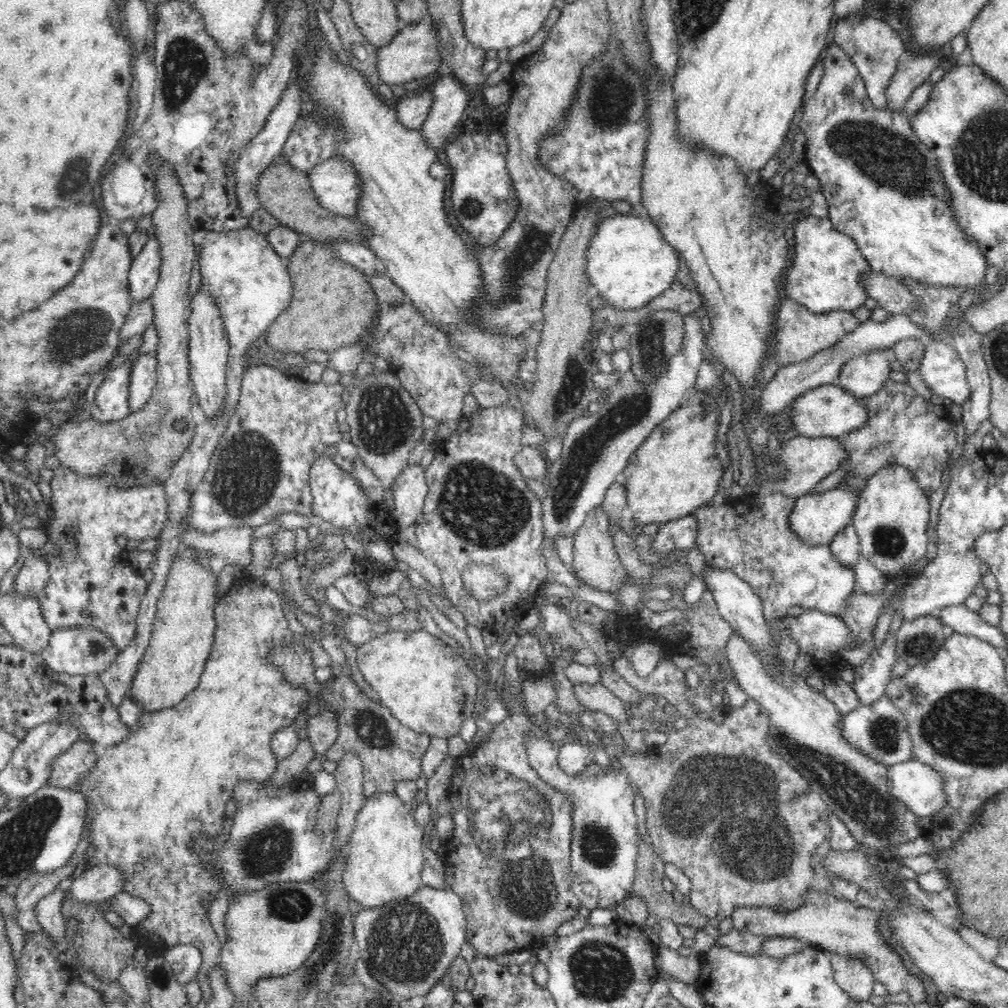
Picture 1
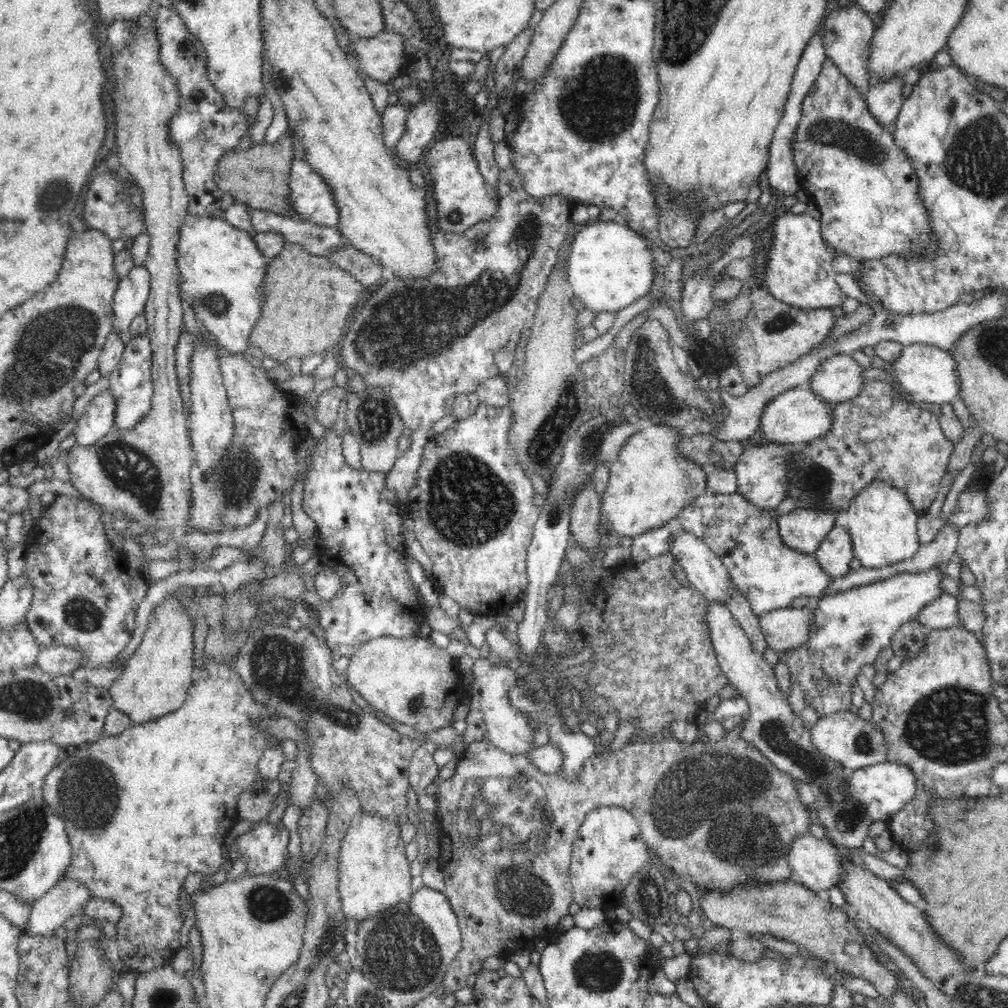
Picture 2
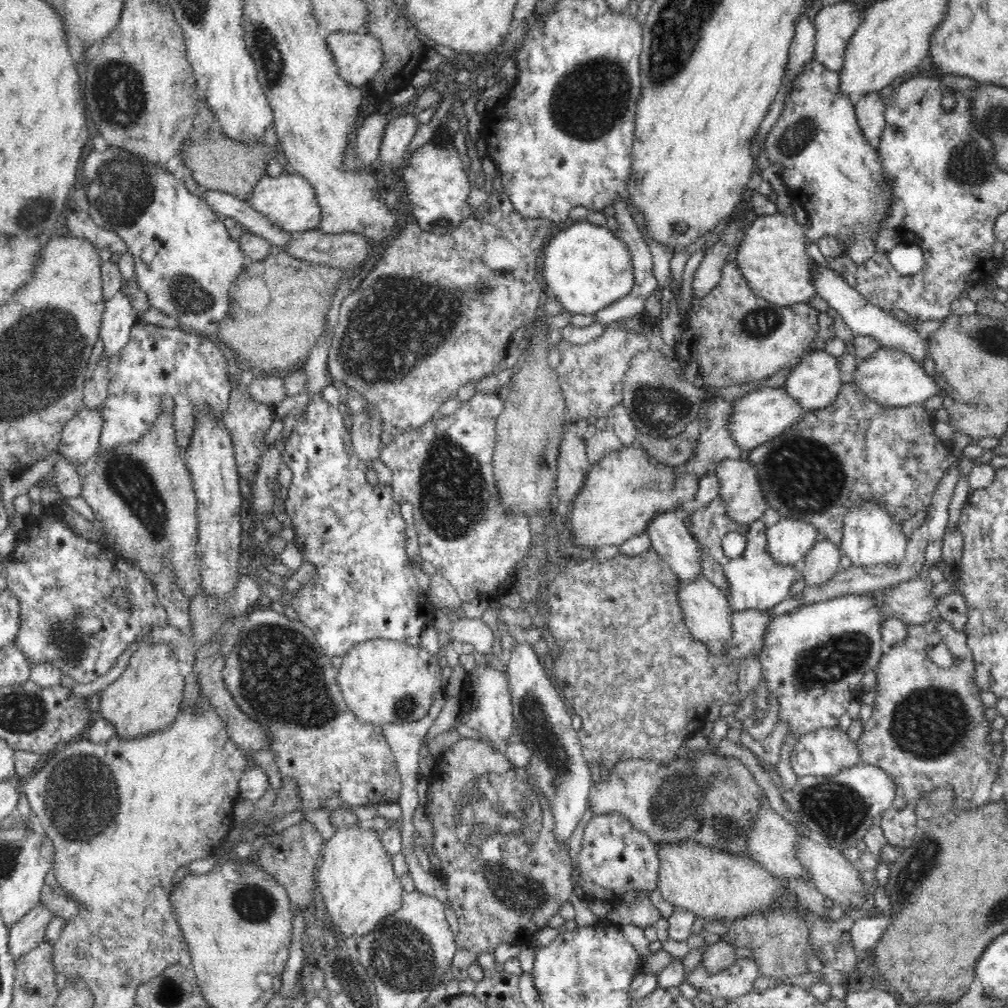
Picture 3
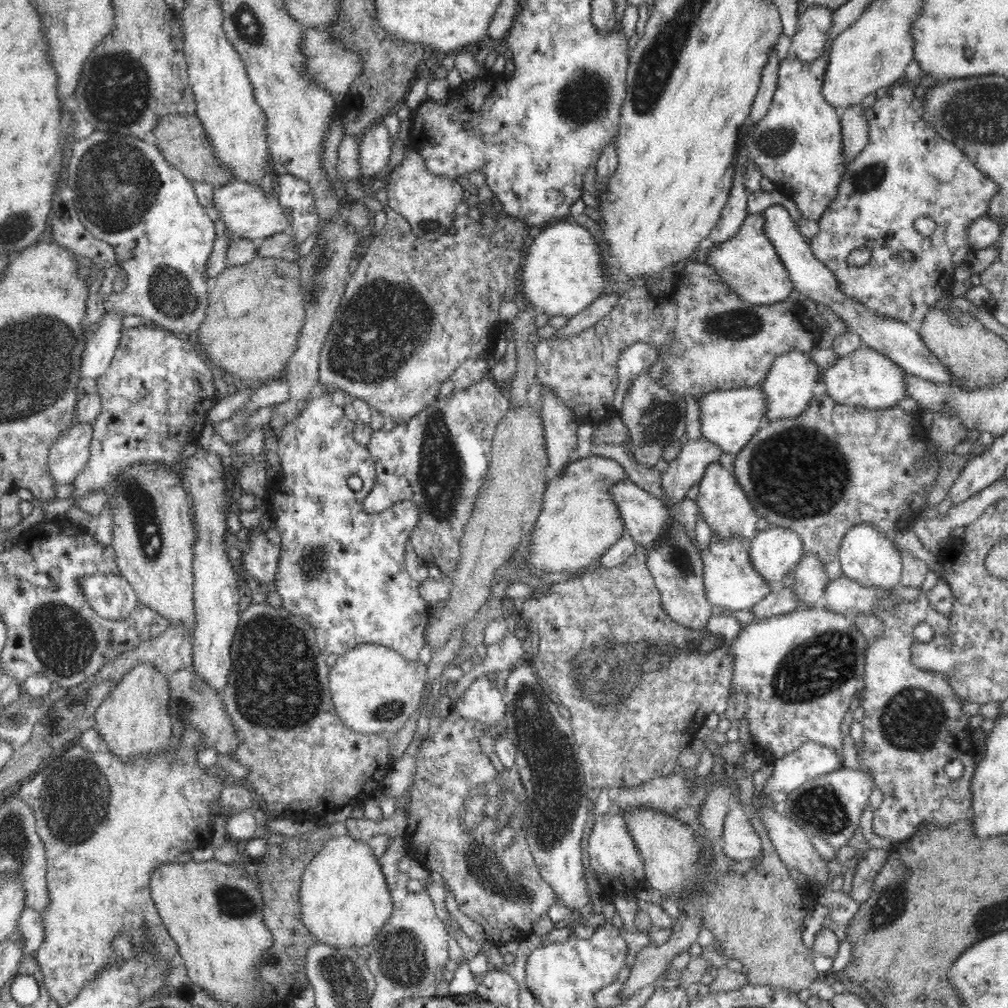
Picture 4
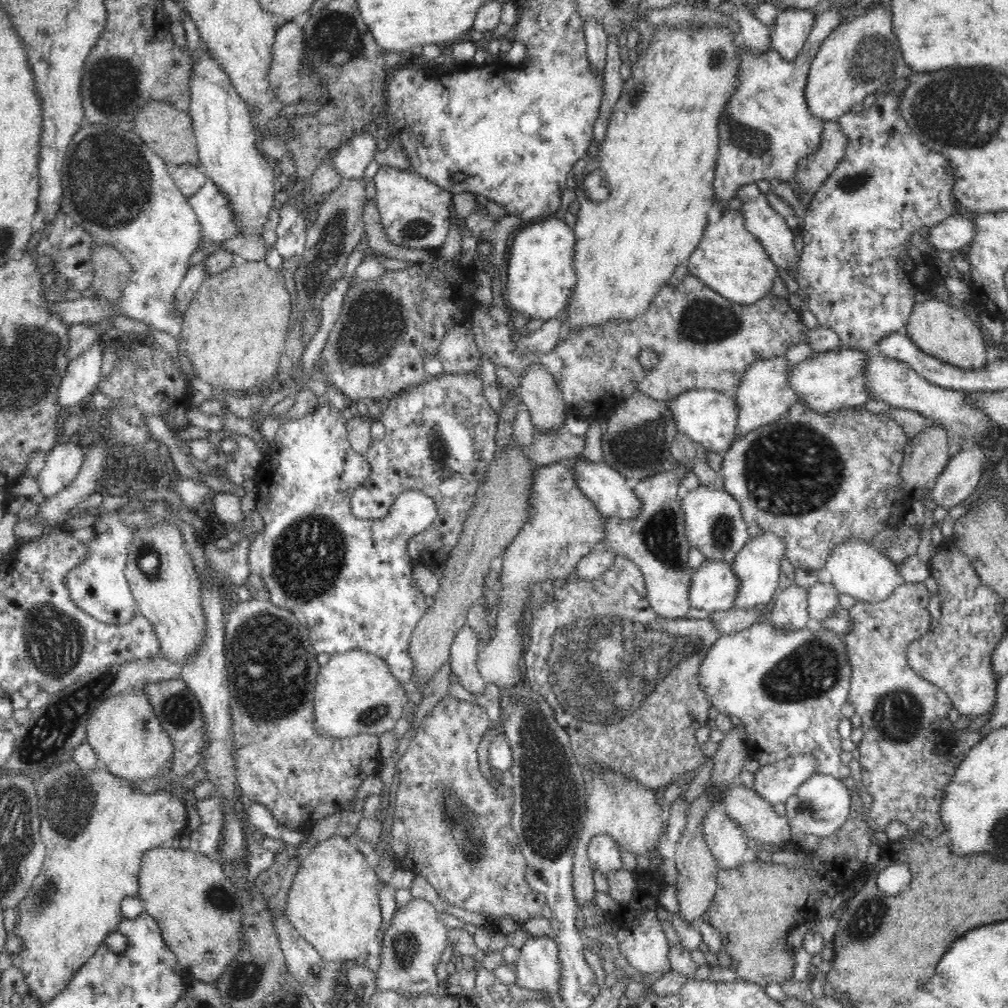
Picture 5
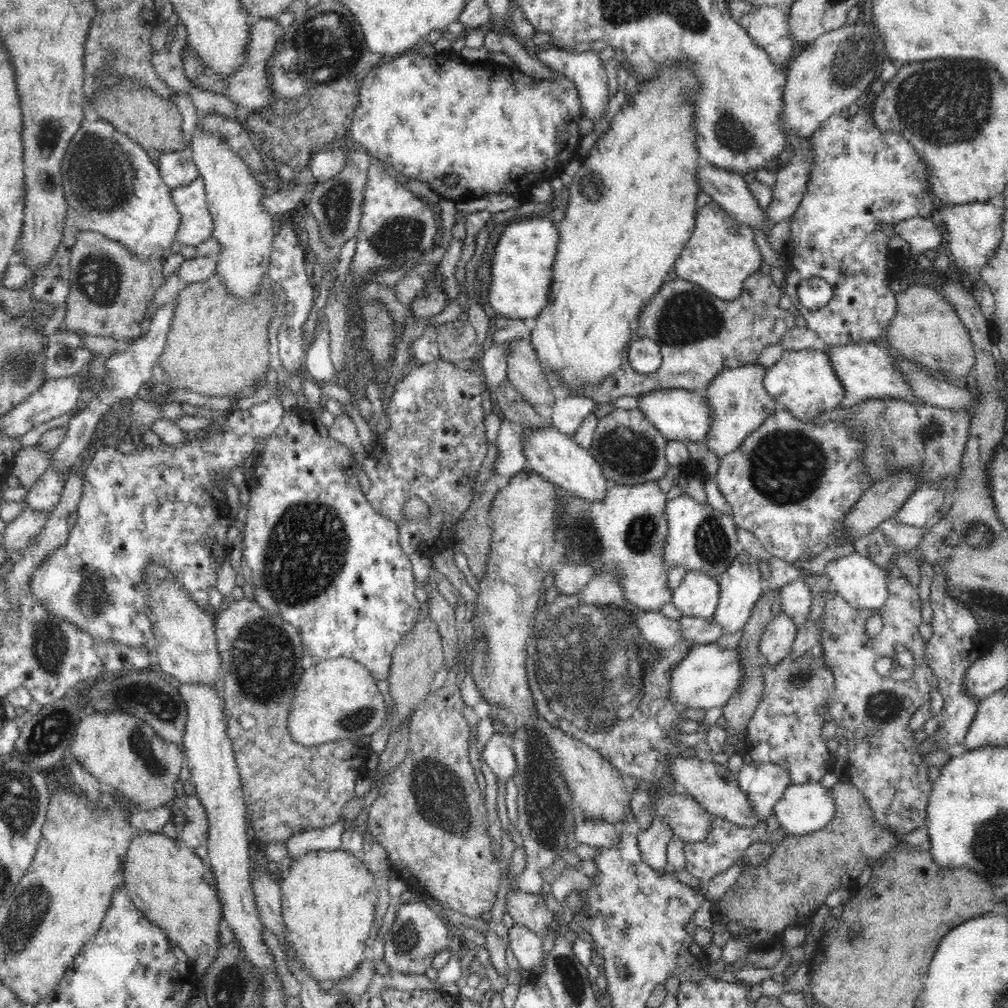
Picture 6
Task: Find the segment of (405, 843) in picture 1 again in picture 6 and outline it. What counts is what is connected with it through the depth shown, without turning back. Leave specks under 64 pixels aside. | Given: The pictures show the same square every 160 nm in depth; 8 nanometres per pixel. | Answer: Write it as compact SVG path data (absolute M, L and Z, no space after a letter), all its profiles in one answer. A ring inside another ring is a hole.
M337 849L337 850L316 850L306 852L299 855L299 858L292 864L289 870L286 872L286 878L282 882L281 886L281 911L282 922L284 924L285 931L283 932L283 938L286 943L292 947L294 955L296 955L296 961L301 964L301 968L305 968L310 973L312 978L316 978L320 982L324 980L333 980L338 982L342 978L350 978L356 968L359 968L361 963L366 959L369 953L366 951L366 940L372 936L372 926L374 926L374 914L376 914L376 904L378 904L378 892L379 881L372 875L367 869L367 866L358 858L355 858L352 853Z

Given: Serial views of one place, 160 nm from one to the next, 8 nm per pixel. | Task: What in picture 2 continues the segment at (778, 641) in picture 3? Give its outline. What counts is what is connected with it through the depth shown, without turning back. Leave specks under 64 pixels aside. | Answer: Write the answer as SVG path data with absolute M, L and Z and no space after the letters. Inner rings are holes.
M940 565L939 568L933 567L922 573L898 573L883 581L824 595L812 604L814 620L809 628L808 642L786 652L779 651L778 655L779 662L789 668L790 676L802 688L805 704L812 704L820 719L842 710L849 710L852 705L852 686L857 683L856 678L862 666L873 664L876 656L891 645L891 638L902 623L906 624L916 619L925 604L934 600L940 593L945 593L941 583L941 576L946 575L944 567Z

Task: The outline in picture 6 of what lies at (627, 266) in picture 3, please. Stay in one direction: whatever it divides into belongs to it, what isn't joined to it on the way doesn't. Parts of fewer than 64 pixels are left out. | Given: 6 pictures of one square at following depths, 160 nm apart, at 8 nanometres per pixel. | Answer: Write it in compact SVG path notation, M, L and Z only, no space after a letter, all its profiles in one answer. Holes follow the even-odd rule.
M548 216L510 224L500 234L490 261L488 311L508 319L537 318L549 299L551 270L559 234Z

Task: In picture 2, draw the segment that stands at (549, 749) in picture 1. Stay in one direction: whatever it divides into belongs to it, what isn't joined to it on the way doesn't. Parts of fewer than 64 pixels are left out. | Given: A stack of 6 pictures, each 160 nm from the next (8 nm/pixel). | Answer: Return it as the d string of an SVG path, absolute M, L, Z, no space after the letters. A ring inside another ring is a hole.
M480 657L473 664L471 678L471 698L466 719L467 729L463 732L463 744L488 740L494 746L514 754L527 754L535 747L535 728L515 706L512 706L508 692L519 680L521 670L510 666L495 666L489 659ZM600 806L586 815L574 842L572 855L570 873L573 901L581 907L601 908L609 913L619 905L632 878L653 862L635 816L621 806Z

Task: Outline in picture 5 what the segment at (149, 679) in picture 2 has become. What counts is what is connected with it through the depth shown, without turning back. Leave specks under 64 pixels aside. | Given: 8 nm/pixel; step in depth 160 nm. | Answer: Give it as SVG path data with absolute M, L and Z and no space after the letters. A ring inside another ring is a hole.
M132 690L104 700L90 716L87 726L86 741L98 755L101 767L118 778L142 783L168 774L173 767L173 742L143 691Z

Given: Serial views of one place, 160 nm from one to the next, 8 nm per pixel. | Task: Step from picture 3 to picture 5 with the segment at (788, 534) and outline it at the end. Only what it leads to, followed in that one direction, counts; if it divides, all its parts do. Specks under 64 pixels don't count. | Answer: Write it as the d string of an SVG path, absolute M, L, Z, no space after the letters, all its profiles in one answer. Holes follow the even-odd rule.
M760 532L753 539L746 541L731 563L731 569L739 580L734 609L754 609L754 606L772 601L773 596L779 591L777 584L780 580L780 560L784 558L785 550L785 542L771 532Z

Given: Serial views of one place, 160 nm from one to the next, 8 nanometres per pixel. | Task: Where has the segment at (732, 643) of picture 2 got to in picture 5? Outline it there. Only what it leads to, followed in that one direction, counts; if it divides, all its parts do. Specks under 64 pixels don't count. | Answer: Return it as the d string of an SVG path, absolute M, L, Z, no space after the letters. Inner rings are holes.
M678 464L674 470L660 471L655 476L639 481L631 489L640 501L638 514L631 521L624 521L620 518L607 516L603 518L604 538L599 548L615 552L616 555L628 557L642 571L645 587L646 600L658 615L665 618L687 619L686 614L692 608L689 601L689 588L694 570L688 566L691 544L688 542L685 533L685 520L681 509L681 498L679 497L680 476L686 476L692 469Z

